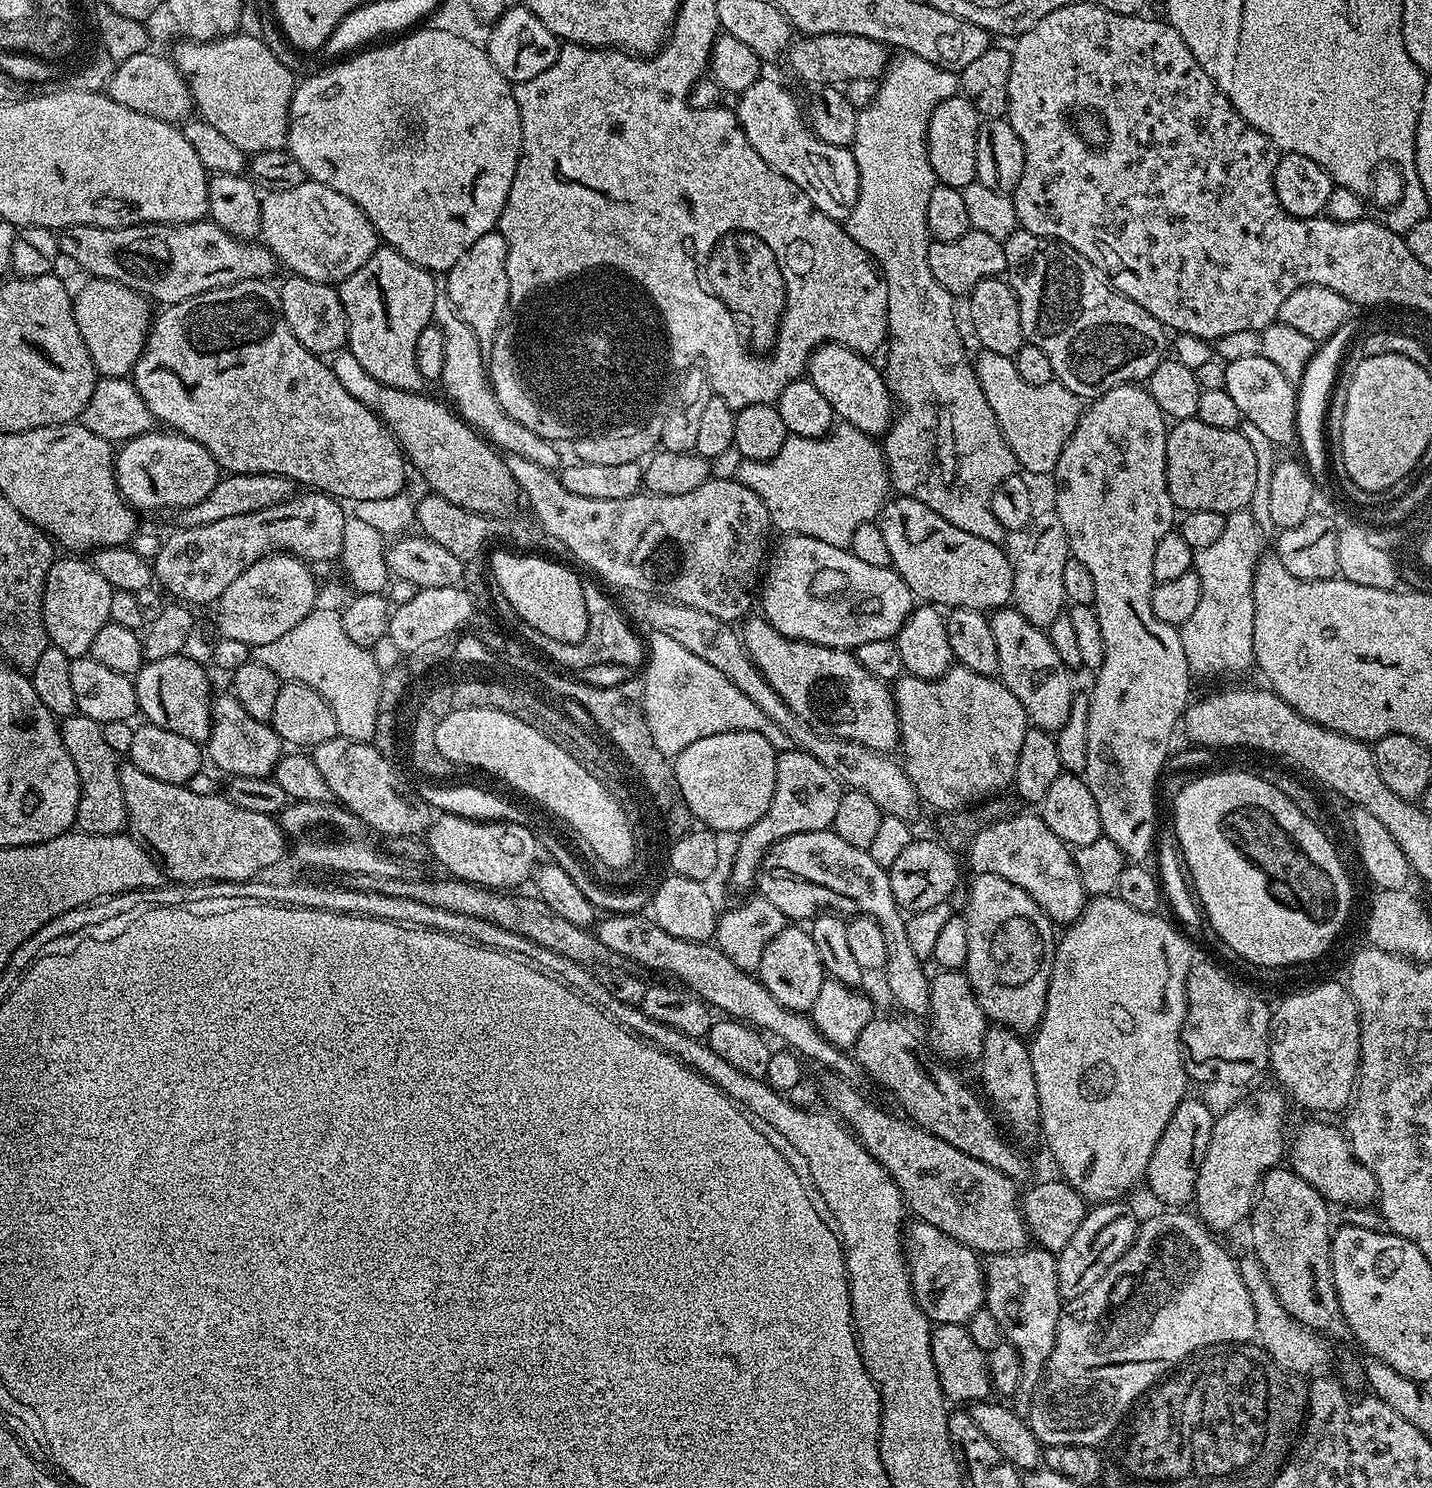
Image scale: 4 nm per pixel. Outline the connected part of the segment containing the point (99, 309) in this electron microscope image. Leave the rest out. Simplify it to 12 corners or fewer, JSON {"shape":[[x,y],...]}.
{"shape":[[102,276],[72,296],[101,377],[127,377],[151,303]]}

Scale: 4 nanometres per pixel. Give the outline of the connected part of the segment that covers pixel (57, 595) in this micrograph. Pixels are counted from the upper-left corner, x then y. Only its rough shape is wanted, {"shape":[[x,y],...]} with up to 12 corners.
{"shape":[[57,557],[43,590],[49,643],[87,655],[114,586],[83,557]]}

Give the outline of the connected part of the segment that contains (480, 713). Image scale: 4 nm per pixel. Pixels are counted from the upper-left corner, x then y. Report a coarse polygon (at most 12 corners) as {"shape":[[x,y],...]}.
{"shape":[[446,714],[453,765],[481,768],[565,820],[608,868],[630,840],[614,798],[533,726]]}

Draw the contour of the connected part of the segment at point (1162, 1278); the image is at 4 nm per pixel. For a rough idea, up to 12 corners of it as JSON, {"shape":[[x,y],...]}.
{"shape":[[1160,1210],[1060,1313],[1026,1421],[1100,1443],[1163,1368],[1256,1334],[1239,1263]]}

